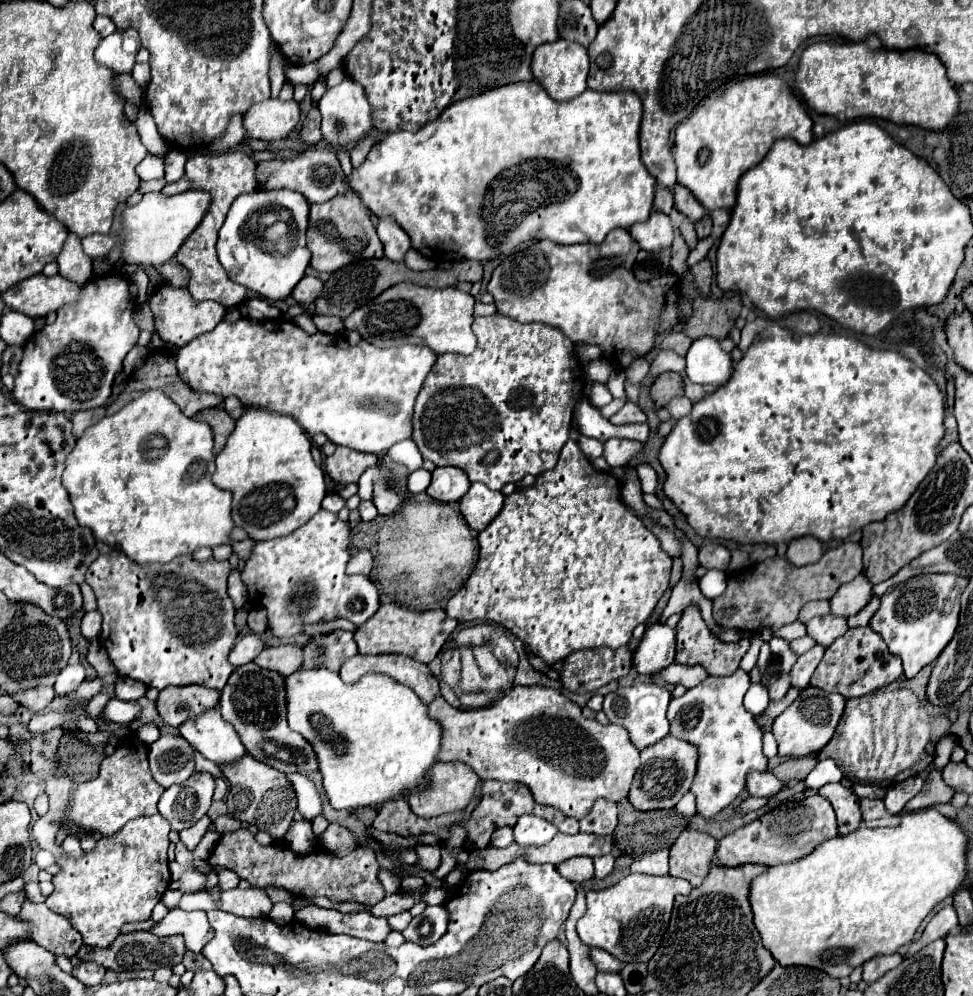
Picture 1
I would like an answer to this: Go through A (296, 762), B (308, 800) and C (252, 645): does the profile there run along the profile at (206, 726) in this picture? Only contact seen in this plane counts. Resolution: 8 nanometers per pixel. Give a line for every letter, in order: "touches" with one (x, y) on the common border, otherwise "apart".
A: touches (233, 727)
B: apart
C: apart

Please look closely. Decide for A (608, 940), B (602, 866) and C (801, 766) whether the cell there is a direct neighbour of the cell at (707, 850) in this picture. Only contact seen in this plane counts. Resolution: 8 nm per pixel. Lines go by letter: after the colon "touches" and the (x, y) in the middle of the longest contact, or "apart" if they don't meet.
A: touches (681, 877)
B: apart
C: apart

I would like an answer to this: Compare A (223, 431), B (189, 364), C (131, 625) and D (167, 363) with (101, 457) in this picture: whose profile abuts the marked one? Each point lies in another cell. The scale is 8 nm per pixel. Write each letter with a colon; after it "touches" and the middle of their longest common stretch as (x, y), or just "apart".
A: touches (211, 430)
B: apart
C: touches (149, 563)
D: touches (168, 397)

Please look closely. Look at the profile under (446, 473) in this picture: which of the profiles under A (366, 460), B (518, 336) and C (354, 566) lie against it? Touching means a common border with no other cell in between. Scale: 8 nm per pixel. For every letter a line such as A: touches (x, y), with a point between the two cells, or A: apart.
A: apart
B: touches (459, 468)
C: apart

